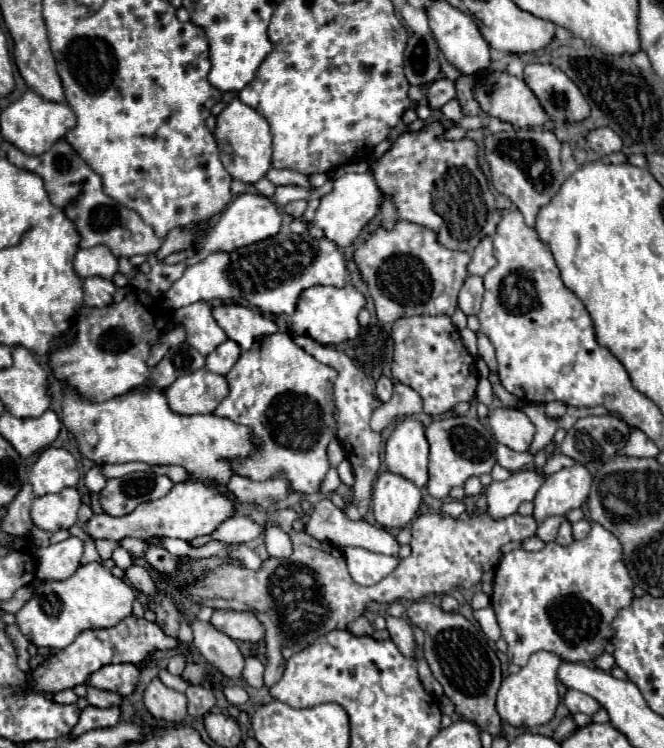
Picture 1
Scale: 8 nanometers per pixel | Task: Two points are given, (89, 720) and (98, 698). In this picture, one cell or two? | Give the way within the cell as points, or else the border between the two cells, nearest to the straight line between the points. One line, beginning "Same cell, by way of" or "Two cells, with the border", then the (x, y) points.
Two cells, with the border (89, 705), (101, 709), (108, 709), (113, 707), (120, 709)

